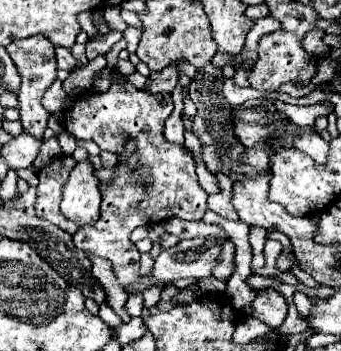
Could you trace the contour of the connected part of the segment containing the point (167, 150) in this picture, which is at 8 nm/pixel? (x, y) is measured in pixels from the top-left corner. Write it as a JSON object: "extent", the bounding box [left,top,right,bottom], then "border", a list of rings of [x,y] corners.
{"extent":[65,83,209,293],"border":[[[113,83],[109,87],[109,91],[105,91],[105,93],[87,93],[83,97],[77,97],[75,105],[69,107],[69,111],[65,113],[65,129],[71,135],[75,135],[77,139],[81,139],[81,137],[93,139],[101,149],[107,149],[111,153],[121,155],[123,153],[123,141],[129,139],[129,137],[137,139],[139,151],[133,153],[127,161],[119,161],[115,177],[103,187],[101,217],[93,225],[85,225],[85,227],[77,229],[77,233],[73,235],[73,243],[75,243],[77,249],[81,249],[89,255],[99,255],[99,257],[109,259],[113,263],[113,273],[115,273],[119,285],[123,289],[127,289],[127,293],[129,293],[129,287],[135,281],[139,281],[139,277],[141,277],[139,275],[140,252],[134,243],[129,242],[131,231],[135,227],[159,223],[159,221],[169,219],[169,217],[199,221],[208,209],[209,193],[205,193],[203,187],[197,181],[193,157],[189,153],[185,153],[181,145],[167,143],[165,137],[163,137],[163,123],[171,115],[171,111],[173,111],[171,95],[147,95],[145,91],[139,91],[129,83]]]}

